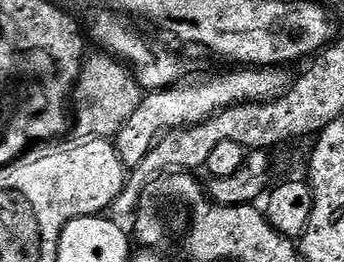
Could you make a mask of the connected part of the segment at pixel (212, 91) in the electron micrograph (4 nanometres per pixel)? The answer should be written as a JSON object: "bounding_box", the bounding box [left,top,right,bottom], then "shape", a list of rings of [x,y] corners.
{"bounding_box":[116,67,292,167],"shape":[[[230,67],[227,73],[214,73],[203,79],[199,85],[179,83],[168,89],[155,89],[142,98],[140,107],[132,114],[132,119],[119,131],[116,138],[118,154],[127,167],[142,162],[144,155],[152,151],[158,140],[172,129],[186,129],[190,125],[203,125],[210,117],[223,113],[234,105],[246,101],[274,101],[282,96],[292,84],[287,70],[282,67]]]}

